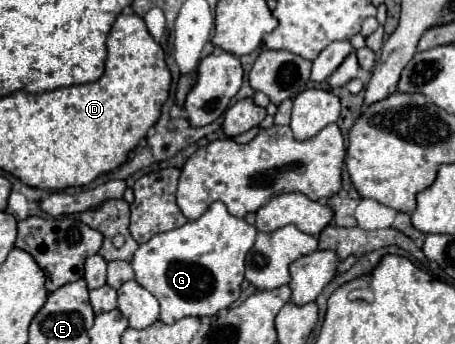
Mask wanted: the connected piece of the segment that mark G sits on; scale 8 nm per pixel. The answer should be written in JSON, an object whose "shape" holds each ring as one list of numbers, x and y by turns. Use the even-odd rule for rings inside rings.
{"shape":[[216,201,208,211,186,225,158,233,142,243,132,259,136,281,160,303,160,319,168,325,182,317,216,315,240,297,244,259,256,239,256,227,232,217,224,203]]}

